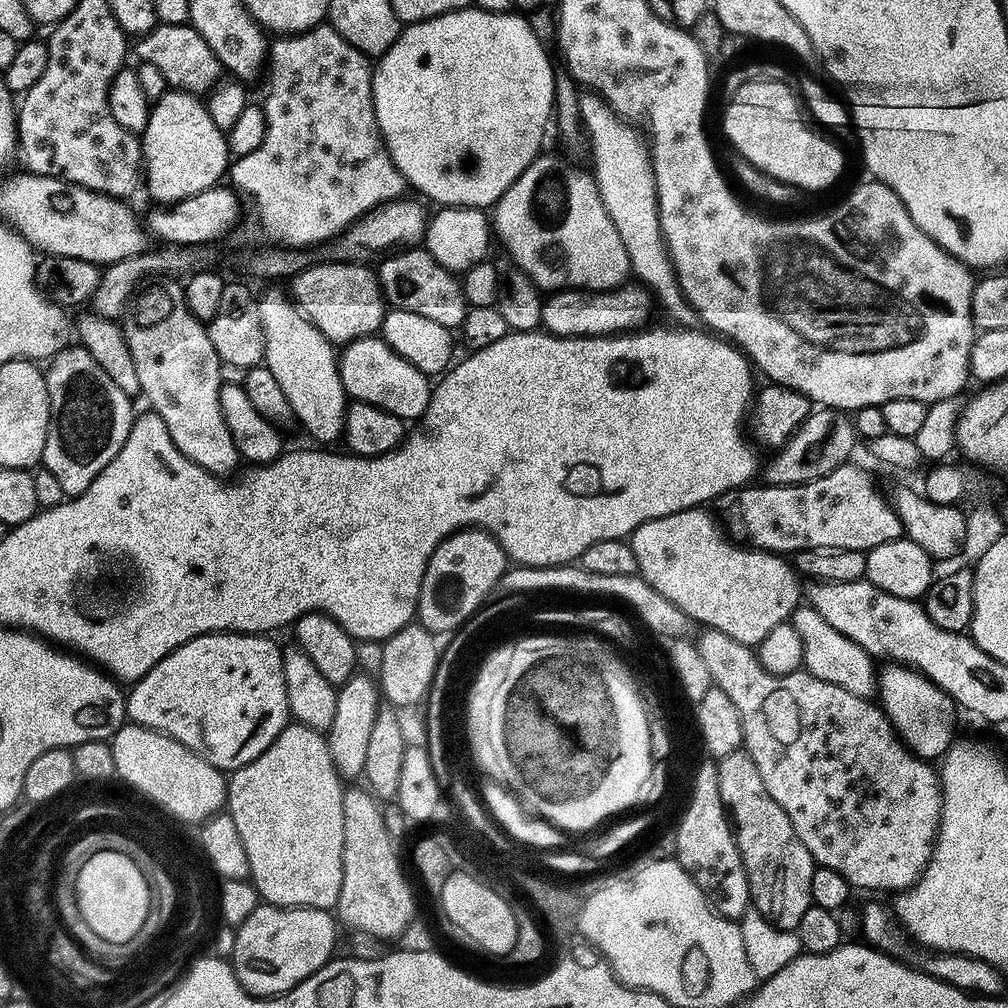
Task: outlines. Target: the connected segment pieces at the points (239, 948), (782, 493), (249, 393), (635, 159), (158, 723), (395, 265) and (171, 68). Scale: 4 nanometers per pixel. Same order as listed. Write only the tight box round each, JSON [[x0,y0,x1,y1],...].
[[230,902,338,996],[719,462,904,554],[206,283,293,426],[580,94,702,329],[126,632,290,770],[375,246,469,330],[135,23,222,94]]

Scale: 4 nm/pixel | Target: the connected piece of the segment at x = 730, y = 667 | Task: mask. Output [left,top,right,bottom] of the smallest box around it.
[694,627,943,894]

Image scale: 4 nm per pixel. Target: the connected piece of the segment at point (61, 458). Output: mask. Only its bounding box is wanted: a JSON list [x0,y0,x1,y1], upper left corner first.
[42,346,133,498]

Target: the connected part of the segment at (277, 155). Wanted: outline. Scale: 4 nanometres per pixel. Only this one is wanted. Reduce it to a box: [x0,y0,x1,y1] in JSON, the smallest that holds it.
[230,22,406,249]

